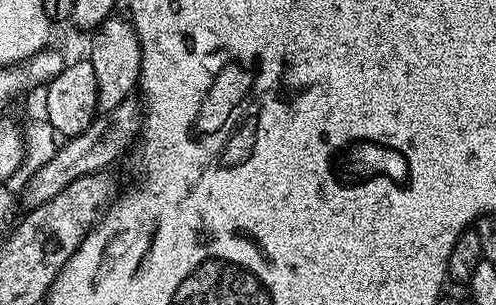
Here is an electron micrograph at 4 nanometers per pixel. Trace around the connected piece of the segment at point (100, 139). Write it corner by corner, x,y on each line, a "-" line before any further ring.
131,97
120,105
116,105
116,109
101,112
91,121
88,129
84,129
84,133
67,138
57,148
55,156
31,174
34,176
23,189
22,195
20,191
21,206
23,203
23,208
29,209
36,205
44,205
44,201
52,201
52,197
56,197
56,193
60,193
60,189
68,189
68,185
72,185
72,181
97,171
113,168
112,165
118,157
126,150
127,154
131,150
132,144
139,138
144,107
139,100
138,103
136,100
137,98

